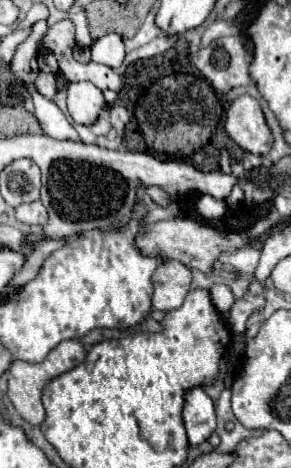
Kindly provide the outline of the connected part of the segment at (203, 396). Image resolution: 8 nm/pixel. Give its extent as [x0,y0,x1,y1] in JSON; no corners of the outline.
[184,385,216,445]

